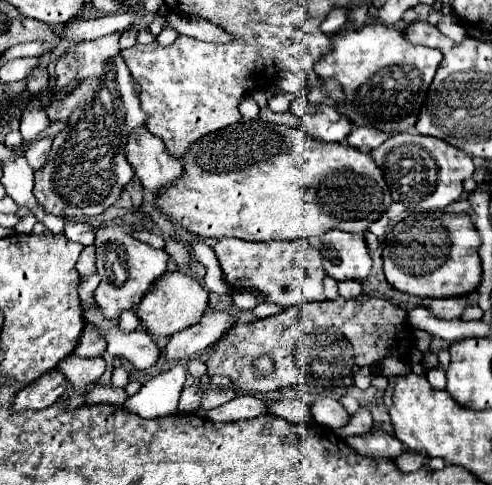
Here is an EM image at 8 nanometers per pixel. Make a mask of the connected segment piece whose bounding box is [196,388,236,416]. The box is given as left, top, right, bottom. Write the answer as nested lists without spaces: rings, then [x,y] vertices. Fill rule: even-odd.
[[[210,388],[205,390],[202,395],[202,405],[200,412],[196,412],[198,416],[205,416],[207,410],[211,410],[221,404],[228,402],[236,397],[236,391],[233,389],[221,390],[218,388]]]

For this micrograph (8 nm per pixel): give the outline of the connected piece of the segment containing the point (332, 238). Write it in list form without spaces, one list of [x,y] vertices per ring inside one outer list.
[[[329,230],[319,236],[323,270],[335,280],[363,280],[371,270],[371,256],[363,234]]]

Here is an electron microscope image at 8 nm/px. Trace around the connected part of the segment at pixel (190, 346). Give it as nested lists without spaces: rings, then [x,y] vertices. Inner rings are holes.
[[[207,310],[201,322],[169,338],[165,354],[169,360],[195,358],[207,348],[211,348],[215,342],[219,342],[233,326],[235,326],[235,316],[221,310]]]

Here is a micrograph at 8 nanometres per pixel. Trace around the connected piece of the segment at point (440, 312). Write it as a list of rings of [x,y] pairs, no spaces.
[[[453,296],[453,298],[439,298],[439,300],[425,300],[423,306],[437,318],[441,320],[451,320],[459,318],[463,308],[465,308],[465,298],[463,296]]]

